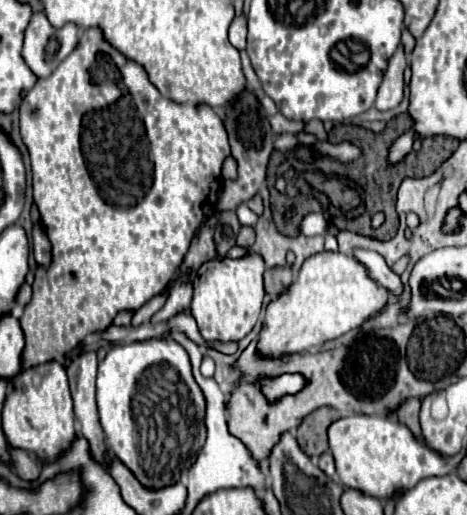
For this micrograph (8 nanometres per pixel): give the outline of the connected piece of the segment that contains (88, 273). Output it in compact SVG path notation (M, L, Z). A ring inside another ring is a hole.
M86 28L80 34L80 44L78 48L48 76L48 78L38 78L34 88L26 92L22 104L20 104L20 134L22 142L28 148L30 154L30 166L32 166L32 188L34 188L34 202L40 210L42 224L46 228L48 238L52 238L52 262L48 266L38 266L36 278L34 278L34 294L30 304L24 308L24 318L20 320L20 326L26 336L26 348L22 354L24 368L32 368L50 360L64 360L64 356L74 350L88 334L96 334L106 330L114 316L122 310L138 310L142 304L146 304L150 298L162 294L170 280L174 280L188 248L190 242L206 218L208 212L212 212L220 188L220 172L222 172L222 162L230 154L228 146L228 134L226 128L222 126L222 118L206 104L196 106L196 104L176 104L168 98L162 98L158 88L150 84L148 74L140 64L134 60L126 58L122 52L118 52L106 38L102 38L100 28ZM84 124L90 126L90 138L84 138Z

